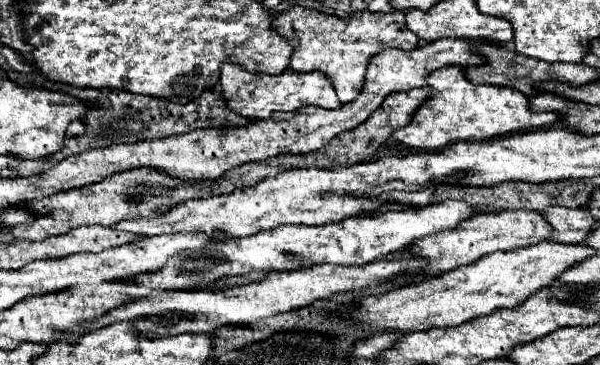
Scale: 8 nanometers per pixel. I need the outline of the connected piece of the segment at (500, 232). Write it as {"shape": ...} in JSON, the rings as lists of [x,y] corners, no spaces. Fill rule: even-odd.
{"shape":[[[520,208],[520,210],[502,210],[502,212],[482,212],[482,214],[472,216],[470,220],[464,220],[462,224],[458,224],[458,228],[450,232],[440,232],[440,234],[424,236],[422,240],[416,240],[410,246],[410,250],[428,260],[426,270],[422,270],[424,274],[438,276],[458,266],[476,262],[478,258],[496,250],[506,252],[506,250],[516,250],[516,248],[524,248],[530,244],[538,244],[550,238],[550,234],[552,234],[550,222],[546,222],[544,214],[536,210]]]}

